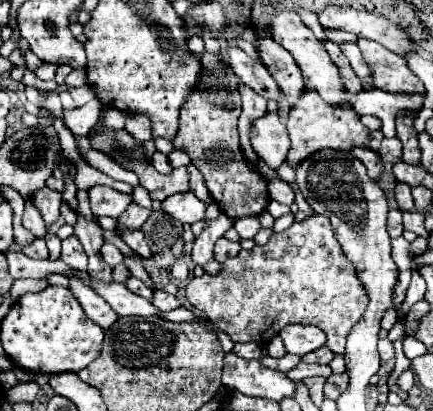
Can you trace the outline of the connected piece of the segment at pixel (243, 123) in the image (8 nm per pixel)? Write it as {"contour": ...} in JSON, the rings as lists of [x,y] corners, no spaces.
{"contour":[[[241,83],[241,99],[243,99],[243,111],[241,111],[241,117],[239,117],[241,149],[247,157],[247,161],[257,163],[257,155],[255,155],[251,143],[249,143],[249,127],[257,117],[261,117],[261,113],[267,111],[267,101],[259,93],[253,93],[253,89],[249,89],[249,85],[245,85],[245,83]]]}

